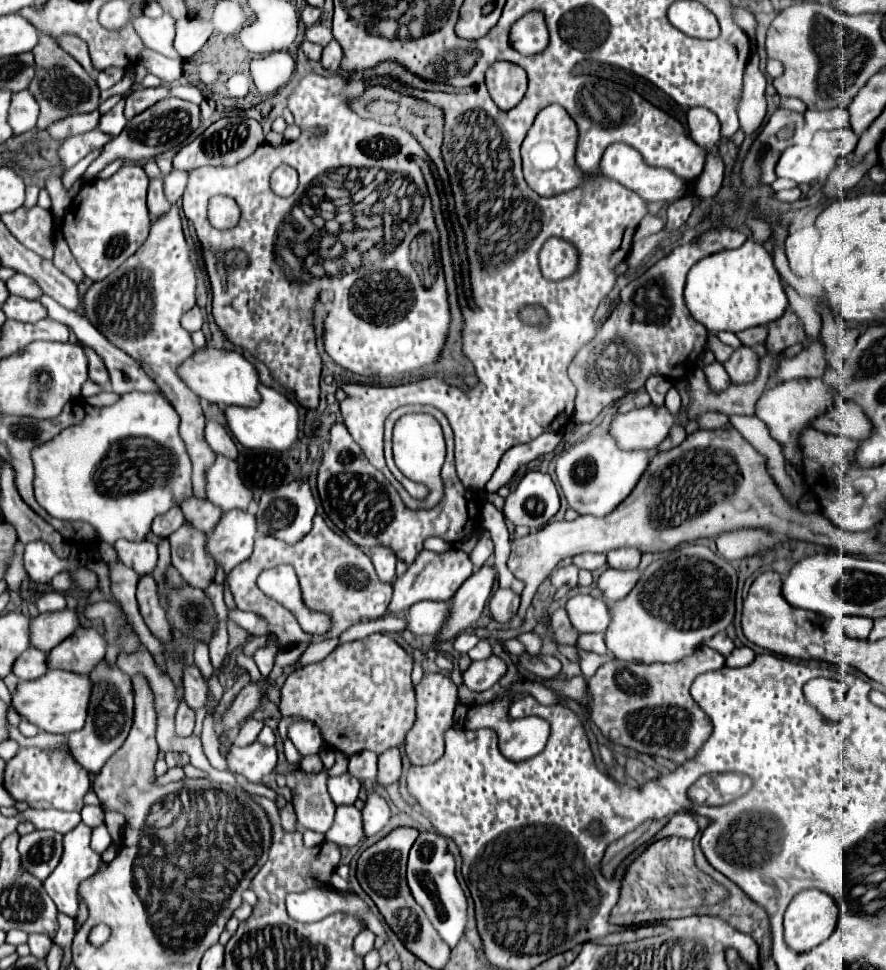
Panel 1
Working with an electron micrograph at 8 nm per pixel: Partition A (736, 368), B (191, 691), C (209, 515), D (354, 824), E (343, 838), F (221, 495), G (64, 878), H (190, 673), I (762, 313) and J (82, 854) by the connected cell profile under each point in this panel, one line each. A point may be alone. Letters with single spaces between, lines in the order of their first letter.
A
B H
C
D E
F
G J
I

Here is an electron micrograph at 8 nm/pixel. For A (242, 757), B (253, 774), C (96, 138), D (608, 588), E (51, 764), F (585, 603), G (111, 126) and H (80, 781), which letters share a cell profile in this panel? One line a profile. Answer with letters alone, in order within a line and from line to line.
A B
C
D
E H
F
G

